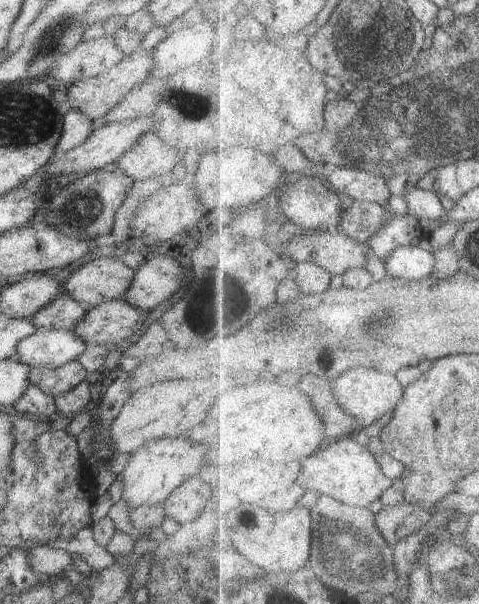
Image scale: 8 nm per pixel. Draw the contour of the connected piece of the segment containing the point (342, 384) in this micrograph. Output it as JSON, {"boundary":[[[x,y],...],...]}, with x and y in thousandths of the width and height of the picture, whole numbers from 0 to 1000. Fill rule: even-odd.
{"boundary":[[[768,606],[727,613],[714,623],[701,624],[697,636],[701,636],[701,656],[710,656],[710,669],[718,669],[718,677],[735,689],[747,689],[747,695],[762,709],[785,700],[797,689],[810,685],[820,689],[850,649],[850,641],[839,639],[835,626],[825,618]]]}

